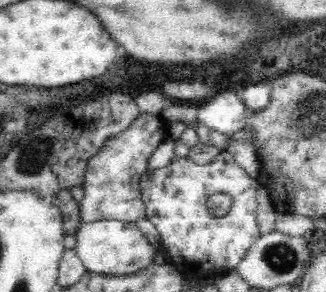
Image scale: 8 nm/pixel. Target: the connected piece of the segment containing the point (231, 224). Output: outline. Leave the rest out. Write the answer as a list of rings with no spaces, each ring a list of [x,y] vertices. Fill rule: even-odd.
[[[219,151],[214,161],[202,165],[194,163],[189,156],[174,157],[167,166],[153,170],[147,169],[146,174],[140,174],[138,186],[140,186],[142,203],[144,203],[145,218],[150,220],[160,235],[162,247],[158,250],[164,258],[174,262],[176,268],[180,266],[184,270],[192,270],[196,272],[196,275],[224,275],[228,270],[235,270],[244,260],[250,246],[261,238],[257,226],[257,194],[261,189],[260,183],[257,179],[248,176],[246,171],[236,164],[230,152]],[[216,192],[230,194],[233,198],[228,214],[221,218],[212,217],[206,209],[208,198]]]

